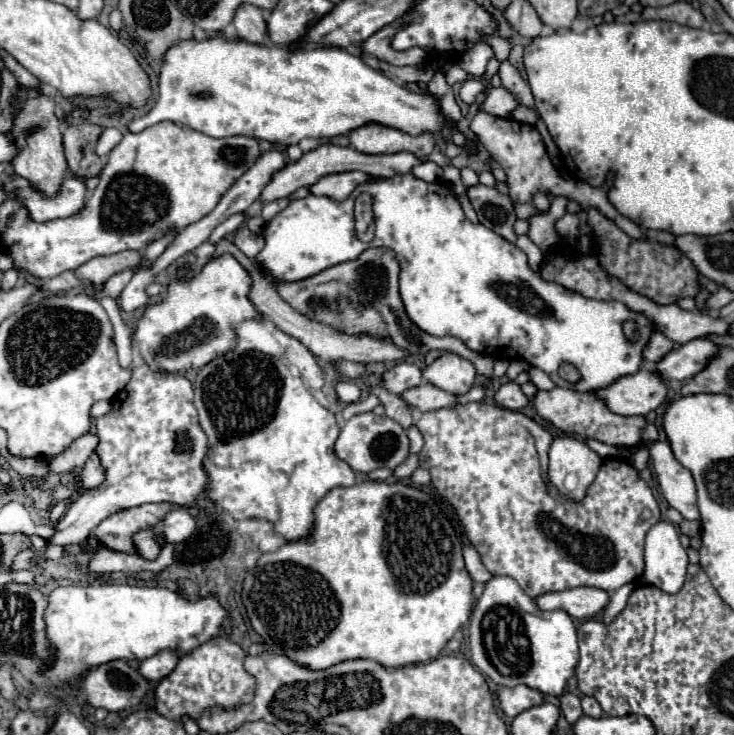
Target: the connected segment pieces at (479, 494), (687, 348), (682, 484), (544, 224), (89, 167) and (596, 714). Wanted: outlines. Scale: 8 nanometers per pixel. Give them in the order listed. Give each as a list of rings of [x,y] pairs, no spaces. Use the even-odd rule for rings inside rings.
[[[470,402],[424,412],[414,424],[424,436],[424,446],[418,454],[420,468],[430,472],[436,492],[456,510],[470,544],[478,550],[482,564],[492,576],[514,578],[532,598],[576,586],[592,586],[610,594],[642,576],[644,538],[660,522],[660,508],[652,490],[630,462],[604,460],[584,500],[574,502],[554,490],[547,480],[552,434],[522,412]]]
[[[706,338],[686,342],[656,362],[656,374],[662,374],[664,382],[688,380],[698,374],[716,352],[718,346]]]
[[[658,440],[650,446],[650,458],[658,476],[660,490],[668,504],[676,508],[686,520],[700,520],[696,504],[696,486],[688,468],[684,468],[672,454],[666,440]]]
[[[554,198],[552,206],[546,214],[534,214],[528,218],[530,230],[528,238],[542,250],[546,252],[550,246],[558,242],[558,232],[556,232],[556,222],[566,214],[568,198]]]
[[[90,122],[72,124],[64,130],[64,154],[70,172],[74,172],[80,178],[90,178],[100,174],[104,164],[94,152],[100,134],[102,128]]]
[[[590,696],[582,698],[582,710],[584,710],[584,716],[592,716],[592,718],[600,718],[602,716],[600,704],[594,698],[590,698]]]

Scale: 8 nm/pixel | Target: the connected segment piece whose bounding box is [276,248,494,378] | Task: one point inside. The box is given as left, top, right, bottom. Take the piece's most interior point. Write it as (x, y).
(361, 296)

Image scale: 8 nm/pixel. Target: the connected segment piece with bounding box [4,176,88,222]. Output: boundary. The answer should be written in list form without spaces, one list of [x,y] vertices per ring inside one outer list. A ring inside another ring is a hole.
[[[18,176],[6,182],[4,188],[6,192],[16,194],[16,198],[28,208],[32,220],[36,222],[74,216],[78,214],[78,210],[82,210],[82,206],[86,206],[86,196],[88,196],[88,188],[84,180],[74,176],[66,176],[60,194],[56,198],[44,198],[40,192],[32,190],[24,178]]]

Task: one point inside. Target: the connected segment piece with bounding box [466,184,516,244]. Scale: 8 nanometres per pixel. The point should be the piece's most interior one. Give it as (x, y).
(494, 210)

